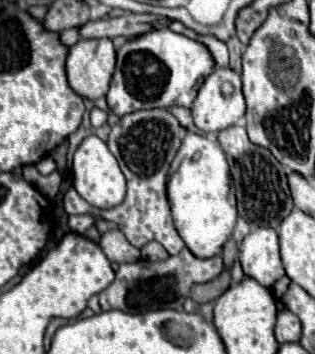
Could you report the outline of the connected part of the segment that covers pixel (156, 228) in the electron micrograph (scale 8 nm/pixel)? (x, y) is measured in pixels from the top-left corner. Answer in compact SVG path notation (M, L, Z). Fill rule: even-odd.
M149 109L149 111L135 111L123 115L117 125L111 127L107 147L117 159L125 179L127 179L127 195L123 203L111 209L97 209L91 207L73 187L65 193L65 211L67 215L93 215L97 219L105 219L117 223L119 231L127 237L127 241L135 247L143 247L149 241L159 241L169 255L177 255L185 243L173 227L171 211L167 203L167 171L169 165L185 137L185 129L167 109Z

